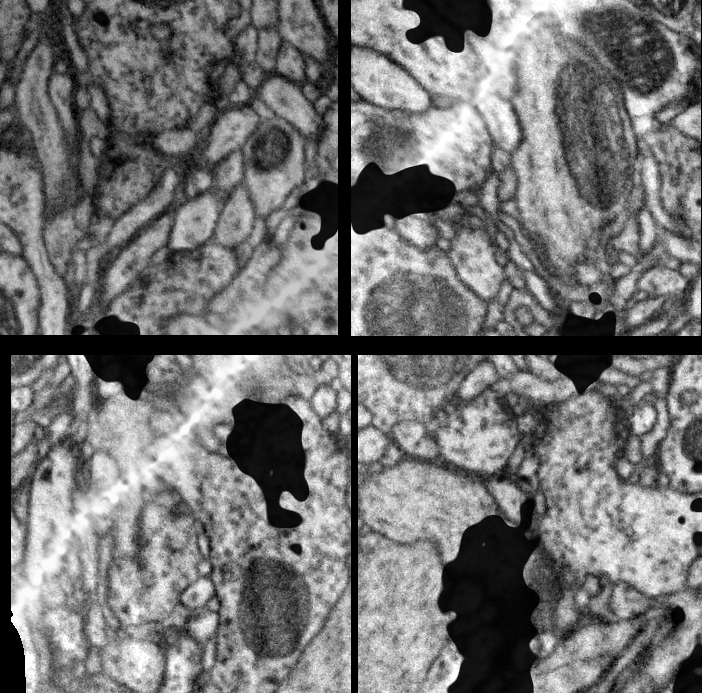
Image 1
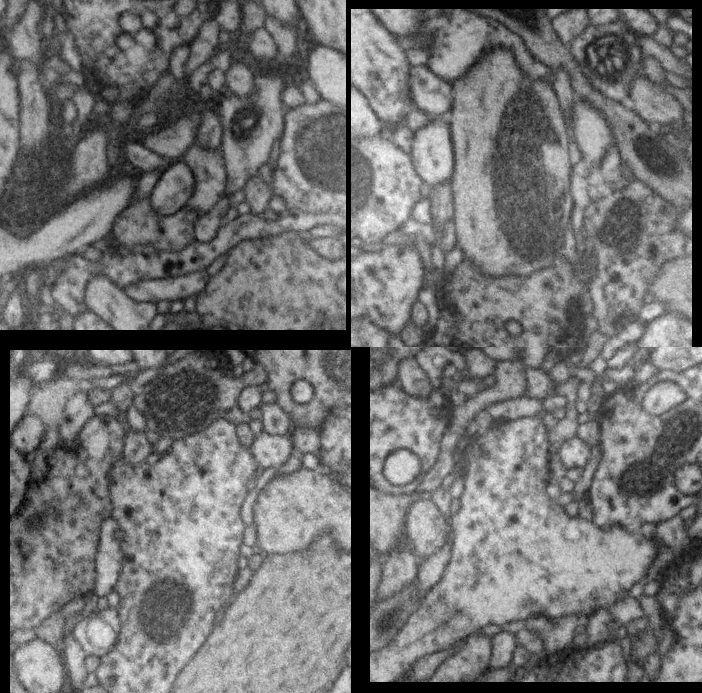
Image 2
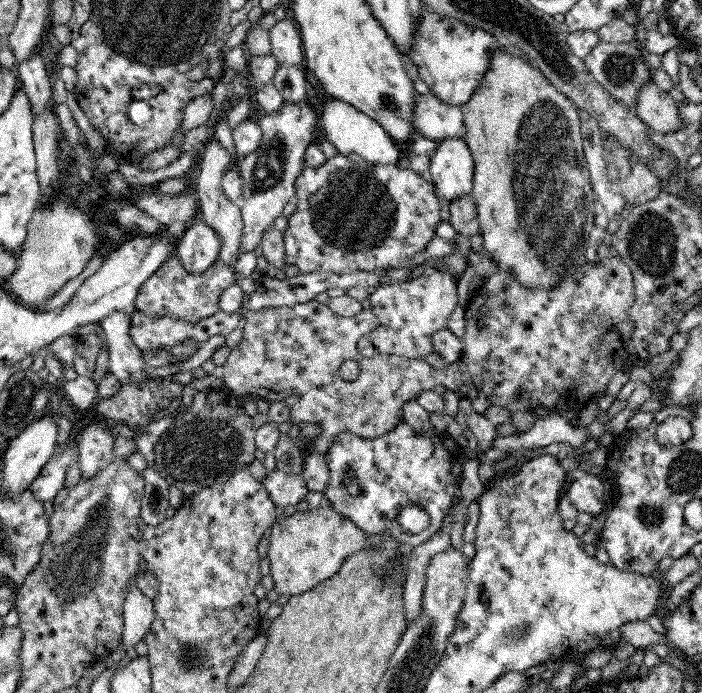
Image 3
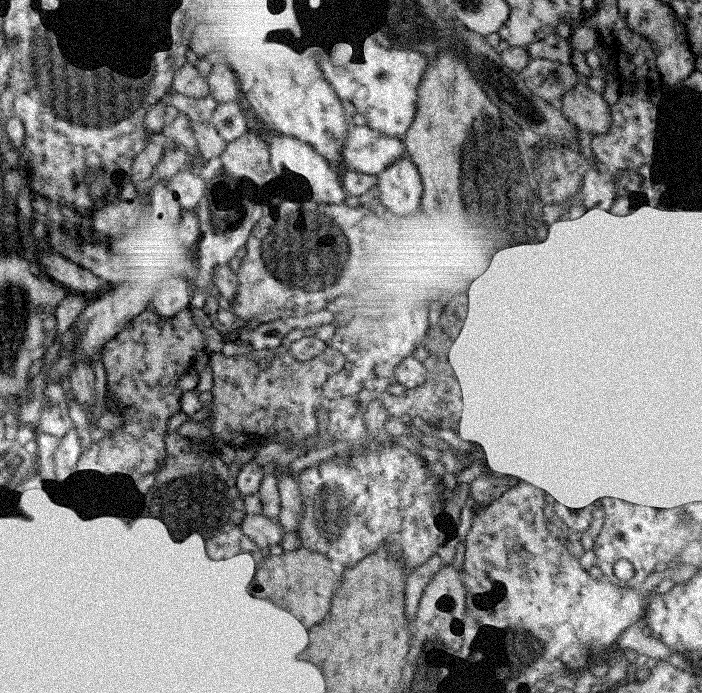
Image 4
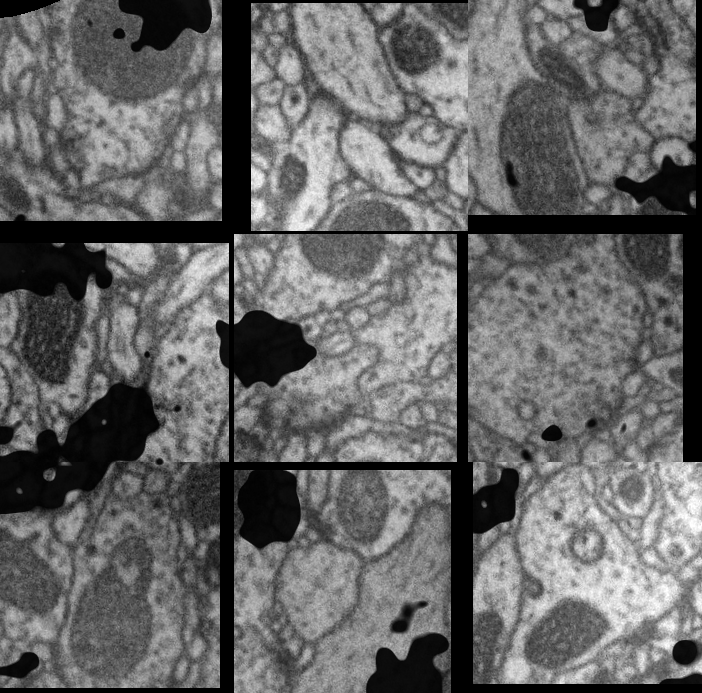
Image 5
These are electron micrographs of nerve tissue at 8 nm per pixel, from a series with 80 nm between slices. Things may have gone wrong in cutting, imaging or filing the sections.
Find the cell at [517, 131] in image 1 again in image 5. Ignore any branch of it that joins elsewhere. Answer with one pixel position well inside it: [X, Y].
[465, 167]

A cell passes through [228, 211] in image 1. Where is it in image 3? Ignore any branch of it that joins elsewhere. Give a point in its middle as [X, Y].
[225, 218]

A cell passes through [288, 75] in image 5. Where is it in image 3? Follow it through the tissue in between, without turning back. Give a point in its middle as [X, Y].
[286, 46]

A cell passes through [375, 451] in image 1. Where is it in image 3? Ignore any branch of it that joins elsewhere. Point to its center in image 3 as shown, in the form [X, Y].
[285, 490]

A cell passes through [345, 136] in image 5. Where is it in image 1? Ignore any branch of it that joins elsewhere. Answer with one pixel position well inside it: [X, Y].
[378, 80]

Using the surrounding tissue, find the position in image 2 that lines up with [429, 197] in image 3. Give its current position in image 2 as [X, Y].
[407, 168]

